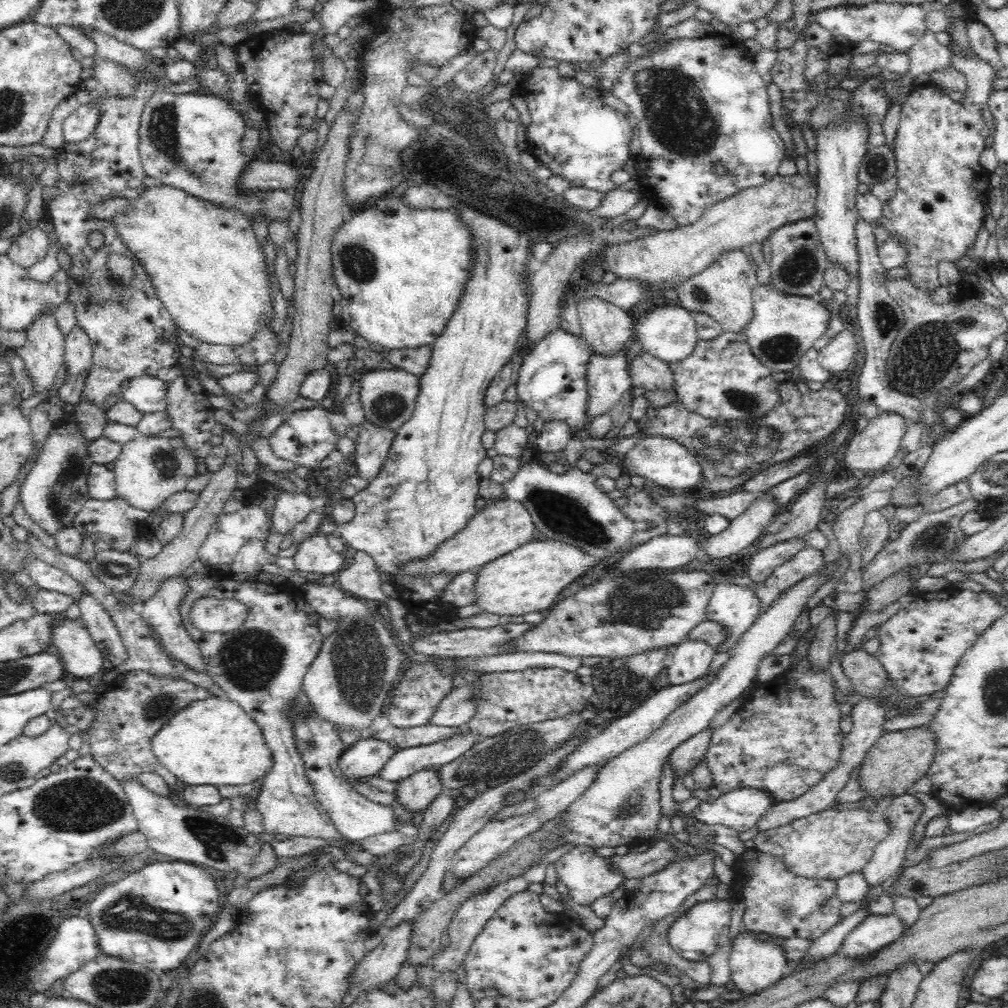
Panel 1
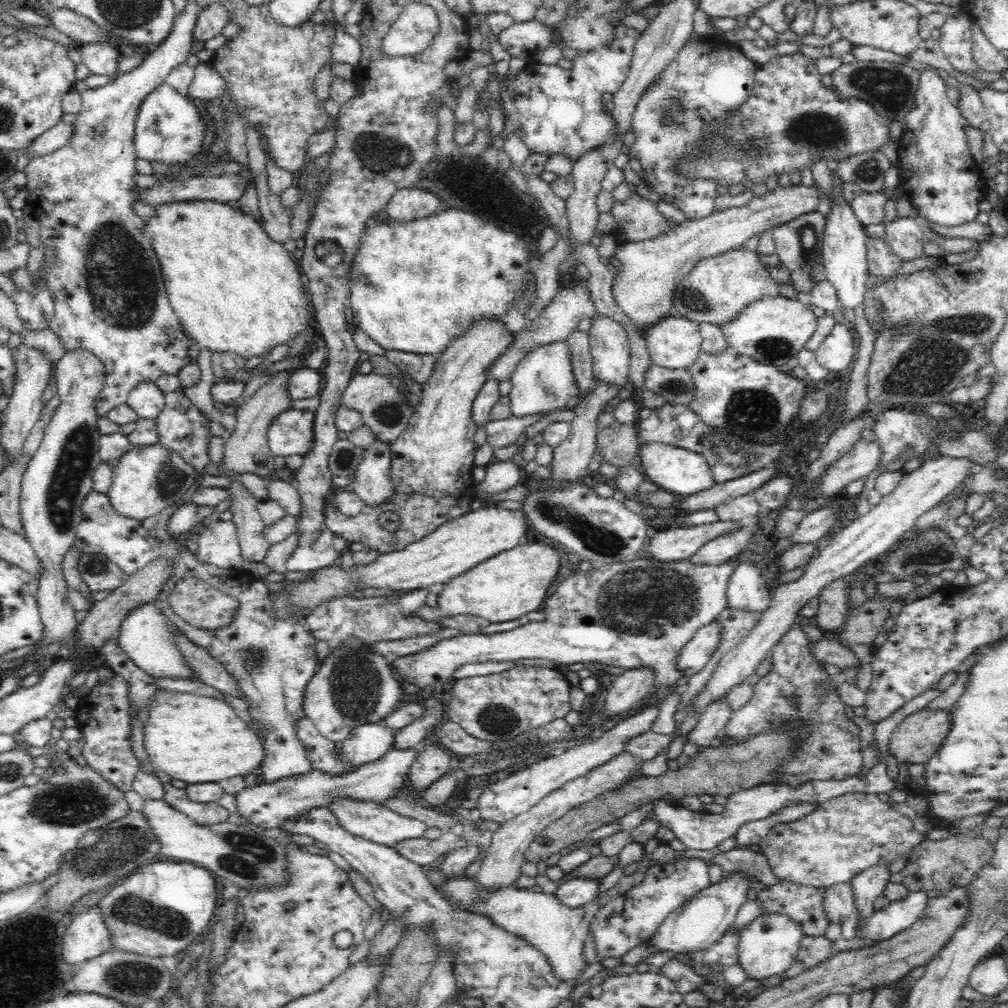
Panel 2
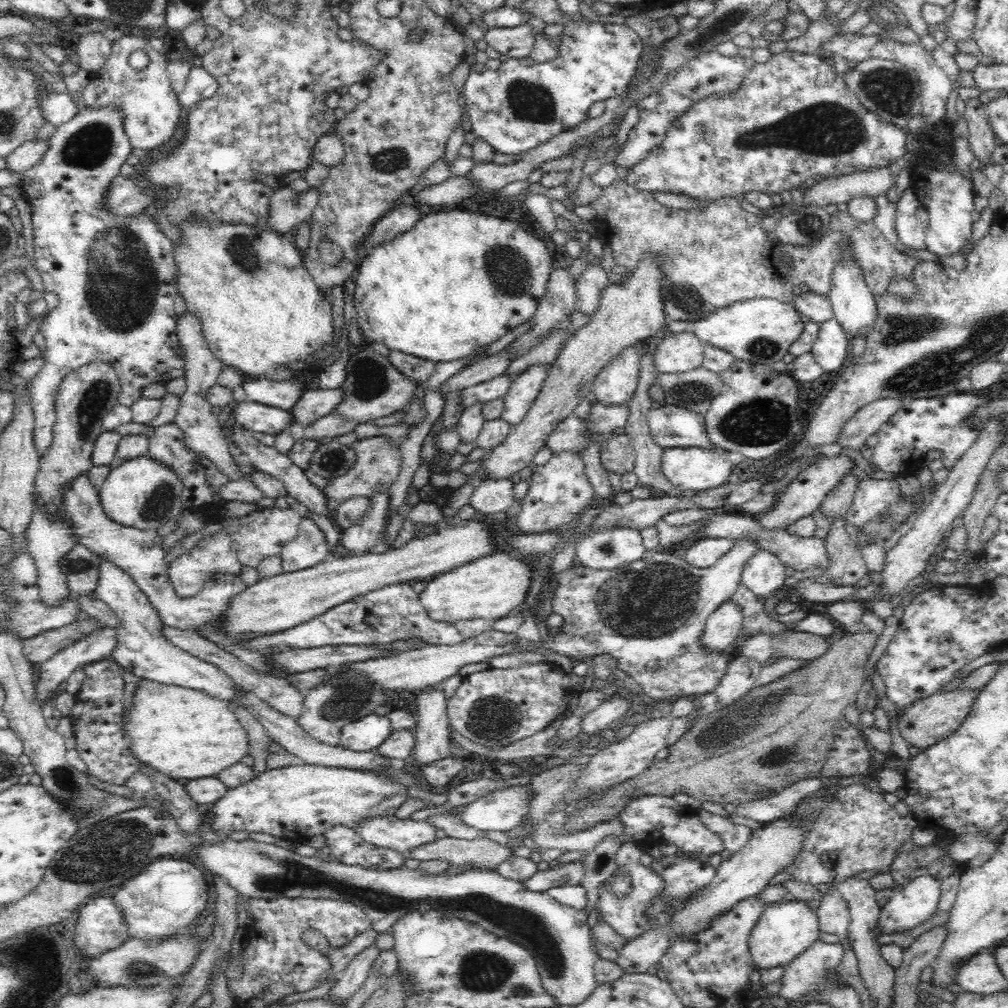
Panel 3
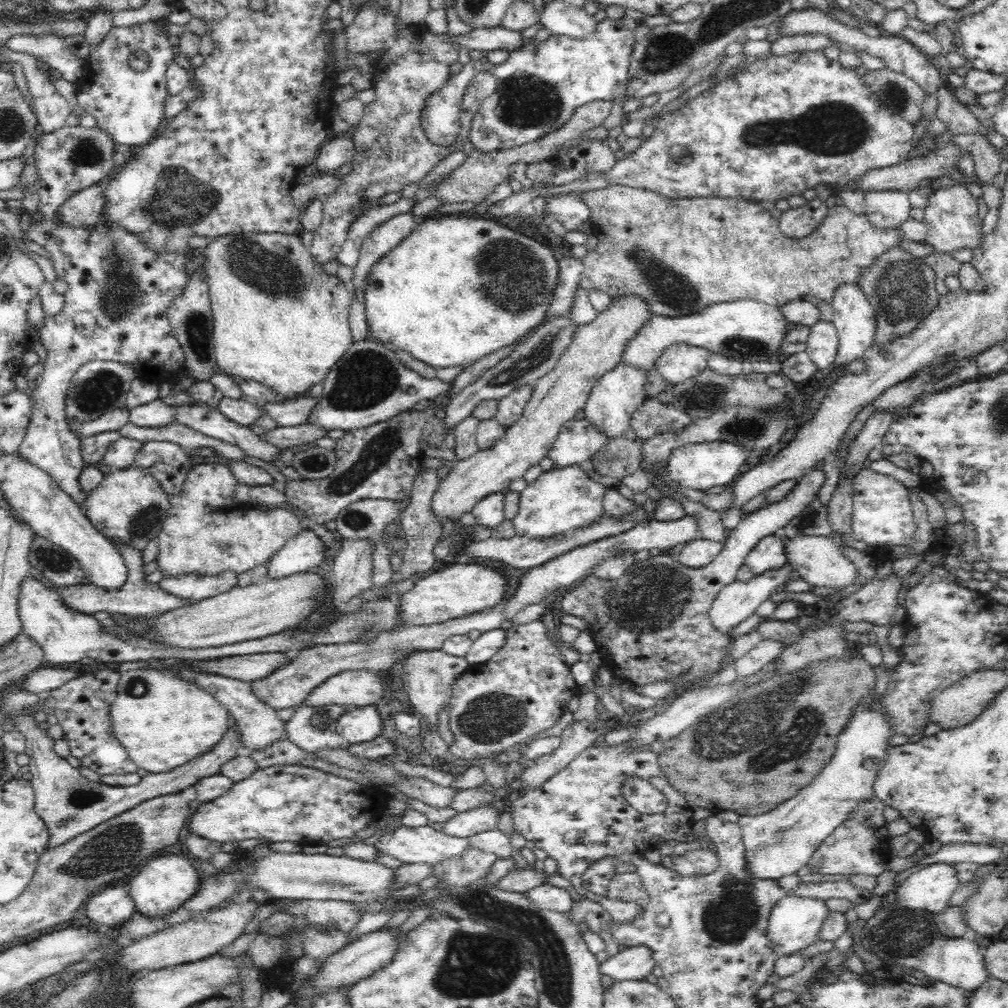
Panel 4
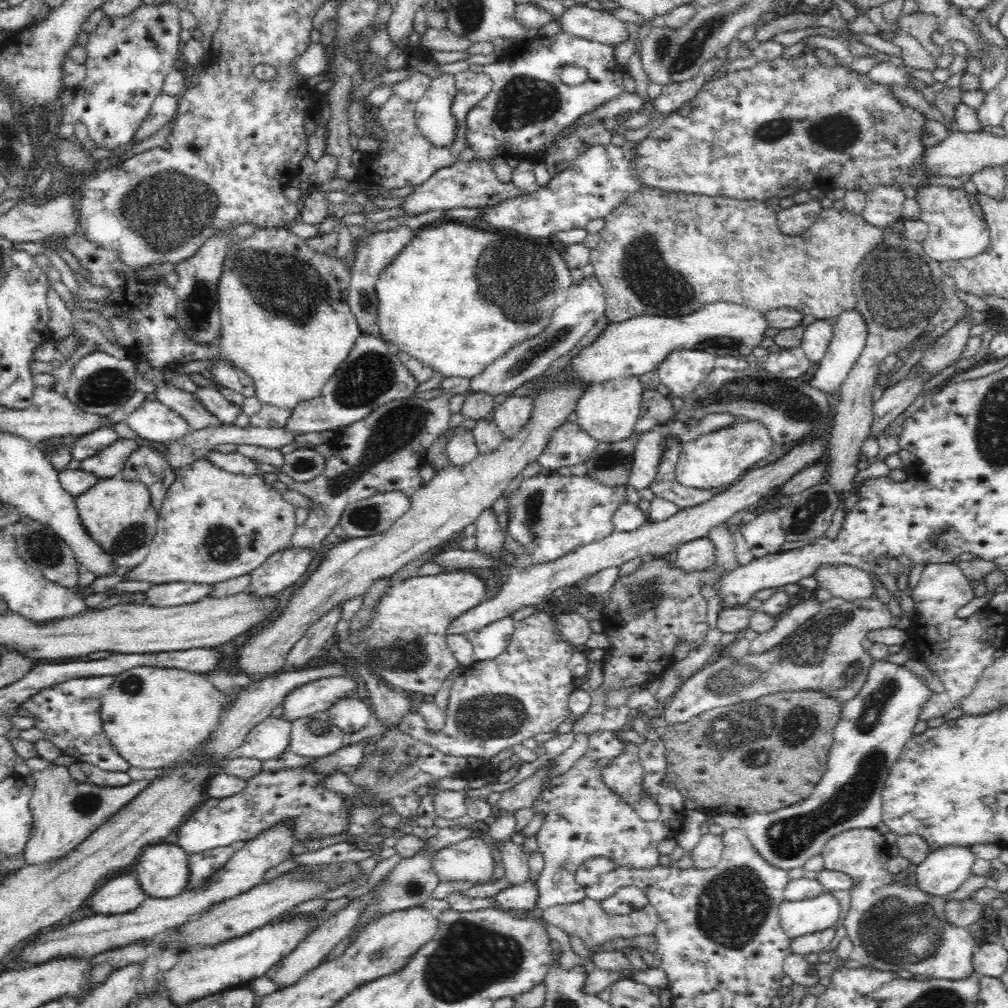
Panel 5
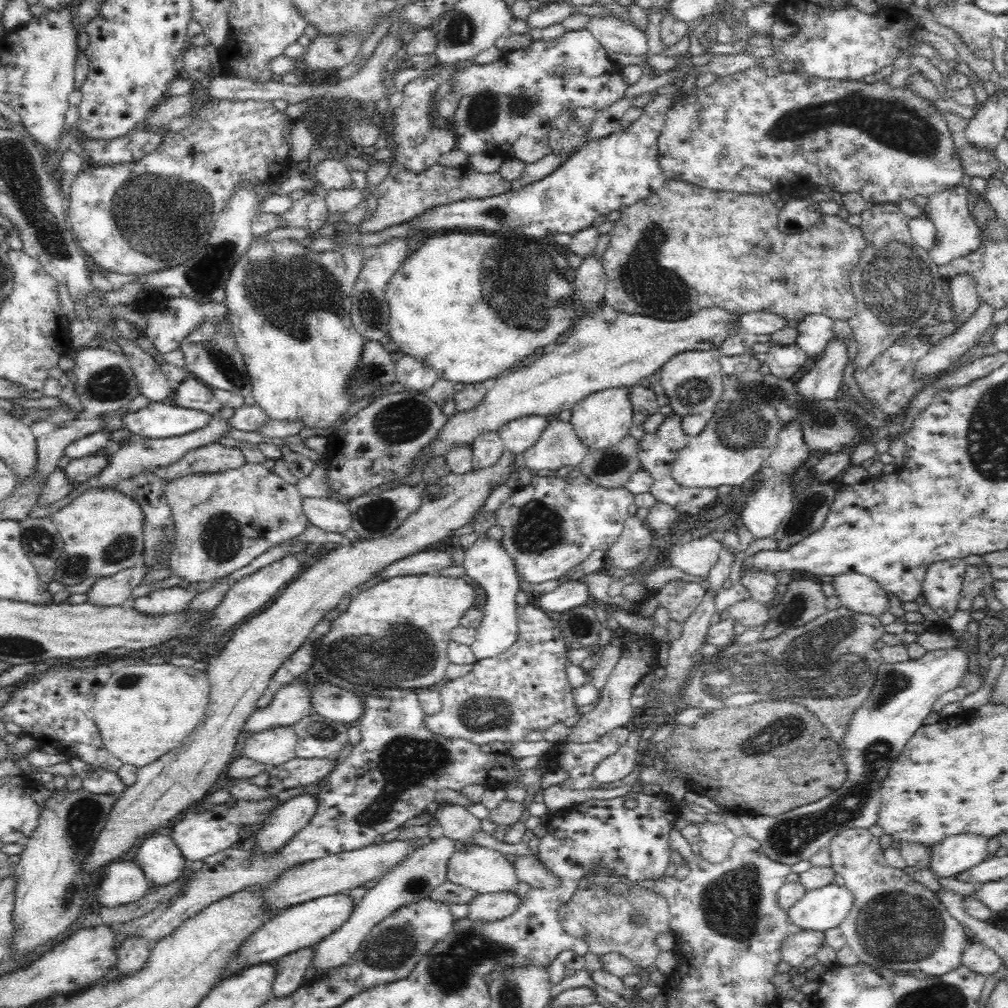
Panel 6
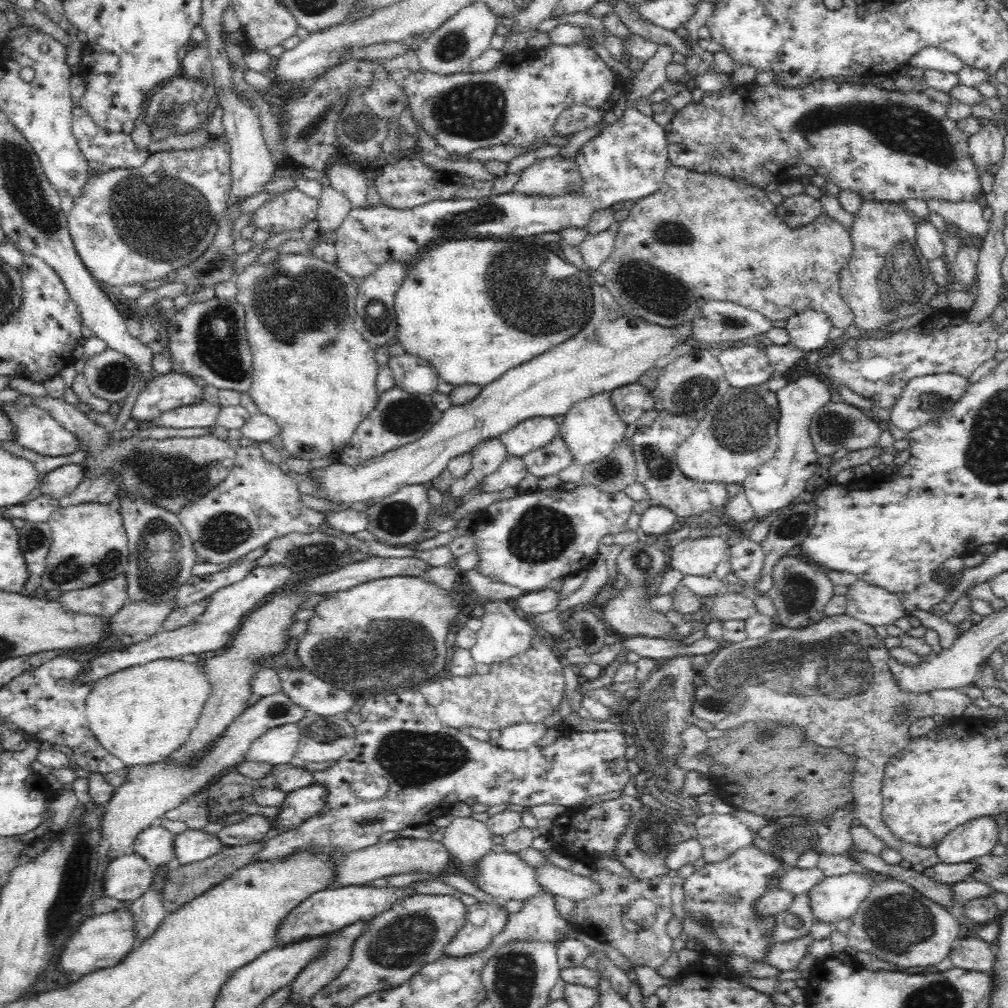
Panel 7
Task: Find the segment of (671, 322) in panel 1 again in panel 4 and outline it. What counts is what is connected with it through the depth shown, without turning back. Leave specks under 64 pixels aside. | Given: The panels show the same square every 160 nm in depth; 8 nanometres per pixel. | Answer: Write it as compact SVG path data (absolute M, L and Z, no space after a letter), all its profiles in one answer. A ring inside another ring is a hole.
M674 344L662 352L655 368L666 382L676 386L706 370L710 354L708 350L690 344Z

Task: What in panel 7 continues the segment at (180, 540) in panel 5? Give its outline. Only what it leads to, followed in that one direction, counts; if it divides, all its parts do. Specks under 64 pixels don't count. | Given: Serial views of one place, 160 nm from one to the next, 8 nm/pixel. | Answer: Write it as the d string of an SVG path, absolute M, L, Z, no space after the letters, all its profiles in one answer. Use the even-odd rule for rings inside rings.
M236 439L228 441L237 454L228 478L218 488L210 490L204 496L199 496L195 501L183 506L179 512L179 519L190 535L198 559L205 558L212 564L230 562L230 560L238 560L240 556L264 546L268 540L276 536L284 536L288 532L305 532L306 534L314 530L324 532L328 528L324 524L327 521L327 514L302 505L298 499L300 493L297 484L292 481L289 474L282 472L279 465L264 461L260 448L253 444L246 447L240 445L238 448ZM124 573L101 583L60 593L56 601L62 609L72 613L86 613L108 618L114 616L127 602L126 577Z

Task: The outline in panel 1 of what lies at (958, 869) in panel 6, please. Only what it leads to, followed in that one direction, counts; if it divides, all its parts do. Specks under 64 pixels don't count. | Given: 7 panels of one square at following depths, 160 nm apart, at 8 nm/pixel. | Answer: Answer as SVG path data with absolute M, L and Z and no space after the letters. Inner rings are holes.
M893 912L886 916L869 914L848 933L841 944L842 954L852 959L868 959L868 956L873 956L878 950L900 938L905 930L902 919Z

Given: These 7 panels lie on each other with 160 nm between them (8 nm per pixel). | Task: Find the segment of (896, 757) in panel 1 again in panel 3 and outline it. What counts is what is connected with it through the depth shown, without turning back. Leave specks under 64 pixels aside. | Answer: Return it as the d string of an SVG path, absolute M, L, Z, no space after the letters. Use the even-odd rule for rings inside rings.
M960 686L955 690L944 690L917 700L912 706L909 706L909 709L905 710L902 716L898 717L897 726L900 734L906 742L918 746L918 748L928 748L930 744L936 744L938 740L956 732L971 711L971 706L980 691L981 688Z

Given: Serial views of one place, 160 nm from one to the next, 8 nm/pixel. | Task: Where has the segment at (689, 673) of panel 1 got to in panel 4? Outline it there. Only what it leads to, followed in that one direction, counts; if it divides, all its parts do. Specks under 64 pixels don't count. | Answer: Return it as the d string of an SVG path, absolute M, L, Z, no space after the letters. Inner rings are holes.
M786 562L784 566L780 568L770 568L762 574L754 574L747 581L740 581L734 578L730 584L722 586L722 590L718 592L718 596L714 599L711 609L709 610L710 618L712 619L712 625L714 629L727 634L731 628L734 628L740 622L746 621L746 618L758 608L759 604L762 604L763 600L768 599L770 594L776 590L781 585L784 585L790 579L791 572L793 570L793 564L791 562Z

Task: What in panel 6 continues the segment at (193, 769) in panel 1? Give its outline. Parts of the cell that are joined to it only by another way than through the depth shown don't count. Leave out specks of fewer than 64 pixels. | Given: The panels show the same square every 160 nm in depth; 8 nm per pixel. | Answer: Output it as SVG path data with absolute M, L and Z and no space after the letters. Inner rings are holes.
M189 662L124 666L111 673L106 684L96 692L91 711L106 750L119 758L123 764L142 767L182 744L184 738L204 718L209 694L210 683L206 673L194 669Z

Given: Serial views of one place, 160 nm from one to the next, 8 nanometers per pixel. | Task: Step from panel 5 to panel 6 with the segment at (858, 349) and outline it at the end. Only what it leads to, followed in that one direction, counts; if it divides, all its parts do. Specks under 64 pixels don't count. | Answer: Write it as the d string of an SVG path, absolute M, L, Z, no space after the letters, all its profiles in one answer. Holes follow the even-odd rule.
M840 338L830 341L814 368L795 384L802 407L812 402L839 400L838 390L843 387L843 371L849 358L846 346Z

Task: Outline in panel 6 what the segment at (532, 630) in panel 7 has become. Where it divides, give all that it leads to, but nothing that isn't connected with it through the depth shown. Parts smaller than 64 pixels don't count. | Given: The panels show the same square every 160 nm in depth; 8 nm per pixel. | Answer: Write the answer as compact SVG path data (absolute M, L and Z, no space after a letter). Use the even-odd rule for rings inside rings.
M483 535L473 546L467 548L463 558L463 567L467 572L467 580L476 582L484 589L486 602L482 606L482 620L475 629L475 641L471 644L476 660L492 658L506 652L517 642L519 635L517 602L514 600L518 592L518 574L508 552L500 545L500 541L488 539Z

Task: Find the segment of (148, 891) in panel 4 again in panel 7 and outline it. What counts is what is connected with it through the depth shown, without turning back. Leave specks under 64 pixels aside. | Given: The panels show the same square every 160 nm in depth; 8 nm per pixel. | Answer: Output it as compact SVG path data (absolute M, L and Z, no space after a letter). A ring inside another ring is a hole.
M152 824L134 839L134 851L146 859L152 870L175 863L176 836L159 824Z

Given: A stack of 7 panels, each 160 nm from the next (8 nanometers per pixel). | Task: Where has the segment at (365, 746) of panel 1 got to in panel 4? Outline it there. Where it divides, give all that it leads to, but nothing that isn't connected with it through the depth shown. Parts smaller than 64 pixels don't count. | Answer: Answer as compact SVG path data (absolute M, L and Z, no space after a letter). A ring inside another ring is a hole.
M374 705L354 706L338 716L335 729L346 744L358 744L376 738L382 732L382 720Z

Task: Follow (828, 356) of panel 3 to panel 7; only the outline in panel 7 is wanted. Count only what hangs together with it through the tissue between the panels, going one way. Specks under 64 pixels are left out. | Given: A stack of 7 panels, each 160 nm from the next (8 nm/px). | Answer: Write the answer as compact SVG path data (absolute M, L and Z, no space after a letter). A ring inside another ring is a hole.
M812 308L788 316L780 325L786 329L790 344L804 352L821 349L833 326L826 313Z

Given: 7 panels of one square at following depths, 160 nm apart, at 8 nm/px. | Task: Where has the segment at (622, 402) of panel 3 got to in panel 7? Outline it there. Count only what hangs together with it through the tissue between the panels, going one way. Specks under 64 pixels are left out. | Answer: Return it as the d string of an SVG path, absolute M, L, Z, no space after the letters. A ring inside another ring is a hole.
M611 392L594 394L581 402L575 403L559 425L558 432L572 455L574 463L587 464L604 460L622 442L627 425L620 420L611 402Z

